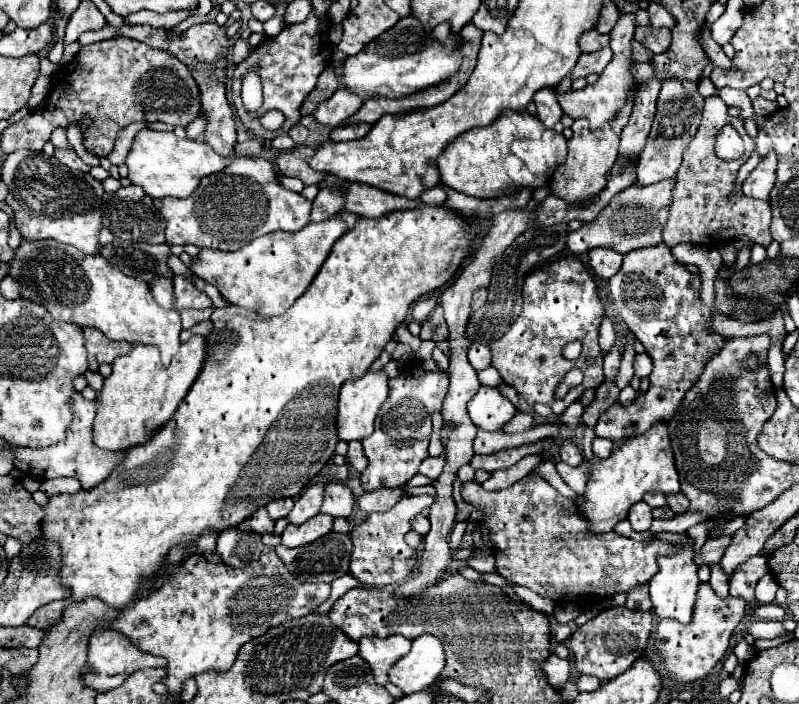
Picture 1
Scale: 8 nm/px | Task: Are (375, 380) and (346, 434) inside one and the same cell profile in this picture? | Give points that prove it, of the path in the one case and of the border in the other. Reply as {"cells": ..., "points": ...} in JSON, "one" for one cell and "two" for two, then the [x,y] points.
{"cells":"one","points":[[350,426]]}

